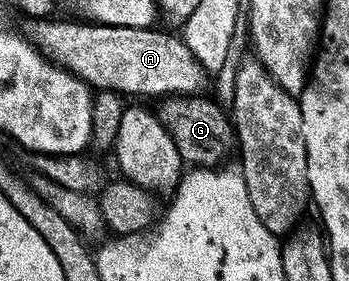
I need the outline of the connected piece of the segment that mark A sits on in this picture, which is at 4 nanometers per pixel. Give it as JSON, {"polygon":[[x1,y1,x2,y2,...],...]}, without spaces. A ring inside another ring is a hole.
{"polygon":[[90,20,79,22,39,22,35,26,35,47,51,61,64,66,96,91,115,90,122,96,144,94,162,99,180,94,198,95,205,71,189,52,178,33,166,34,160,28,100,26]]}

